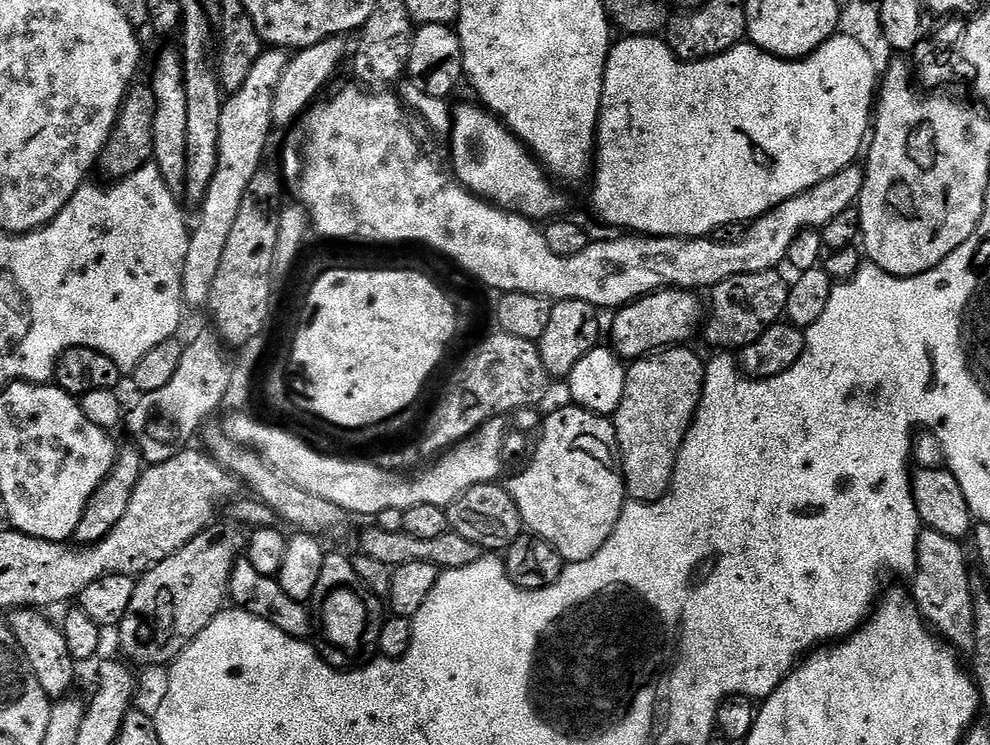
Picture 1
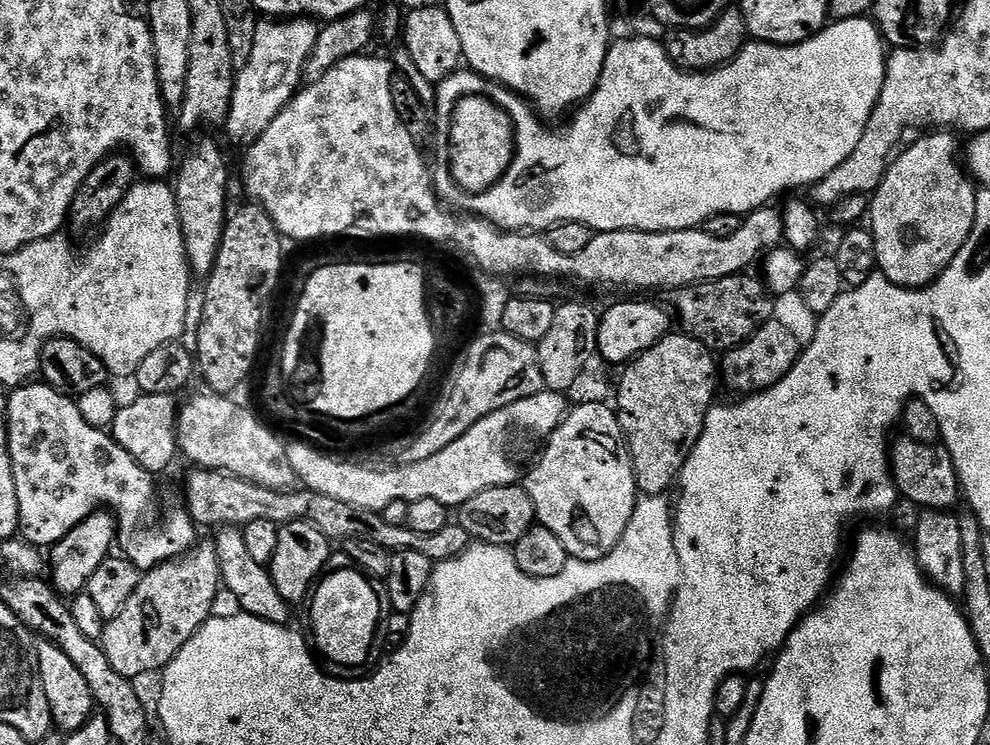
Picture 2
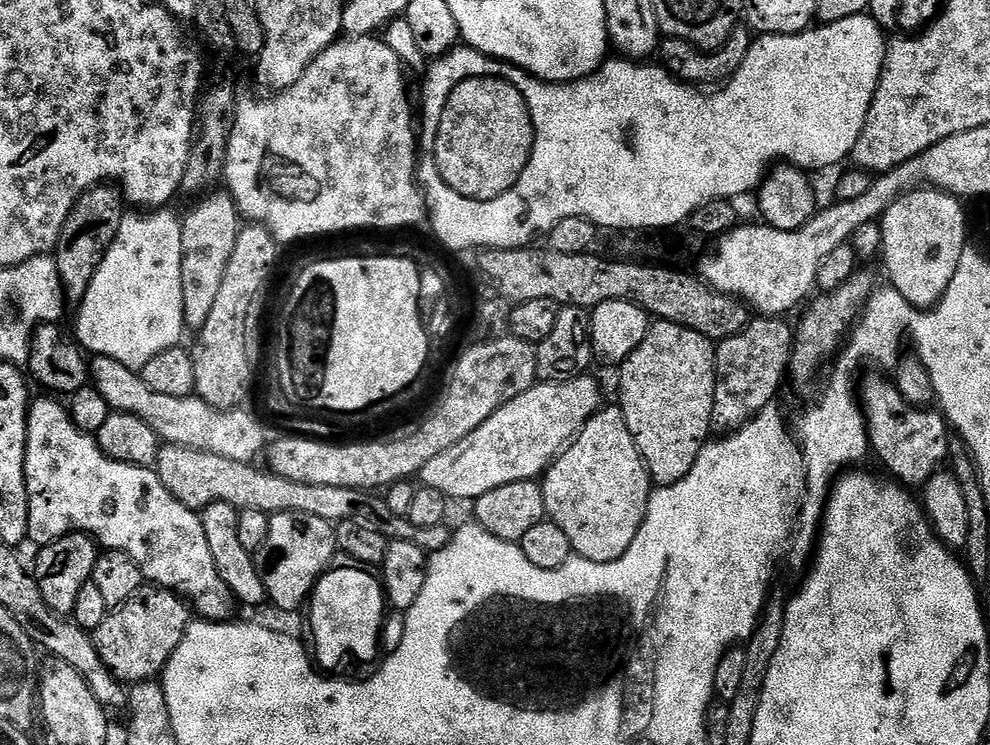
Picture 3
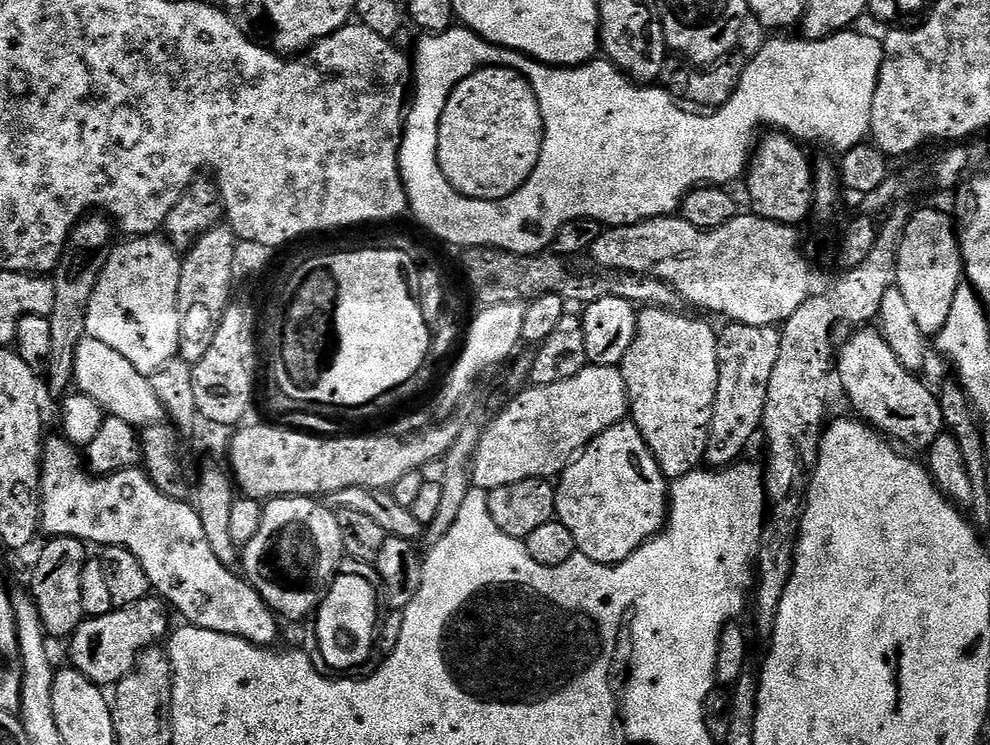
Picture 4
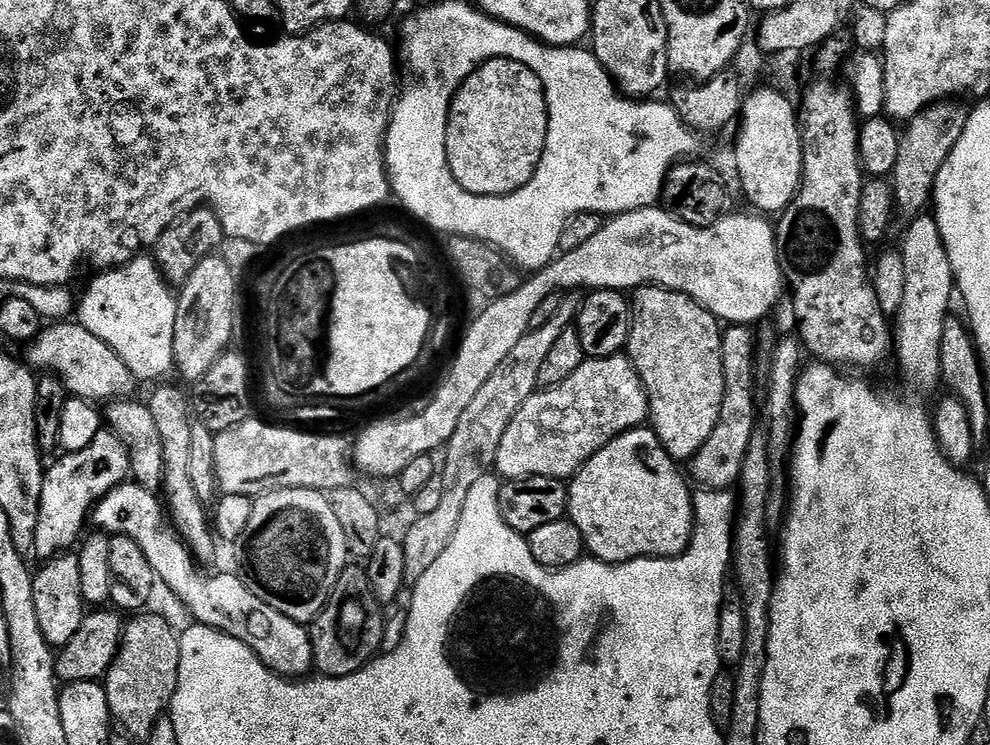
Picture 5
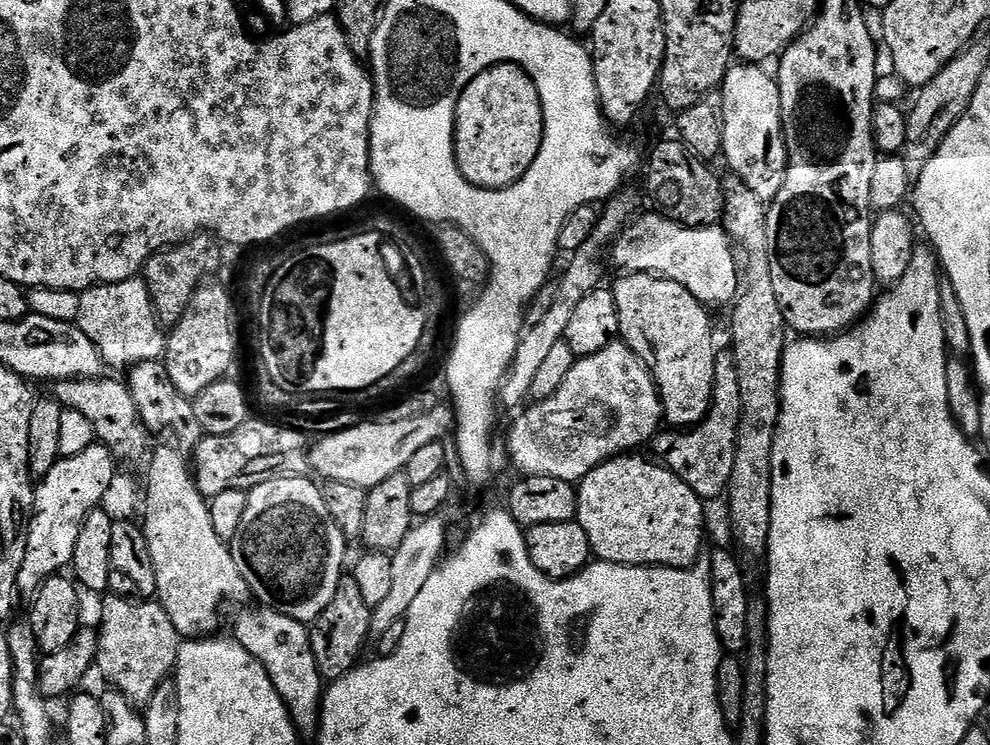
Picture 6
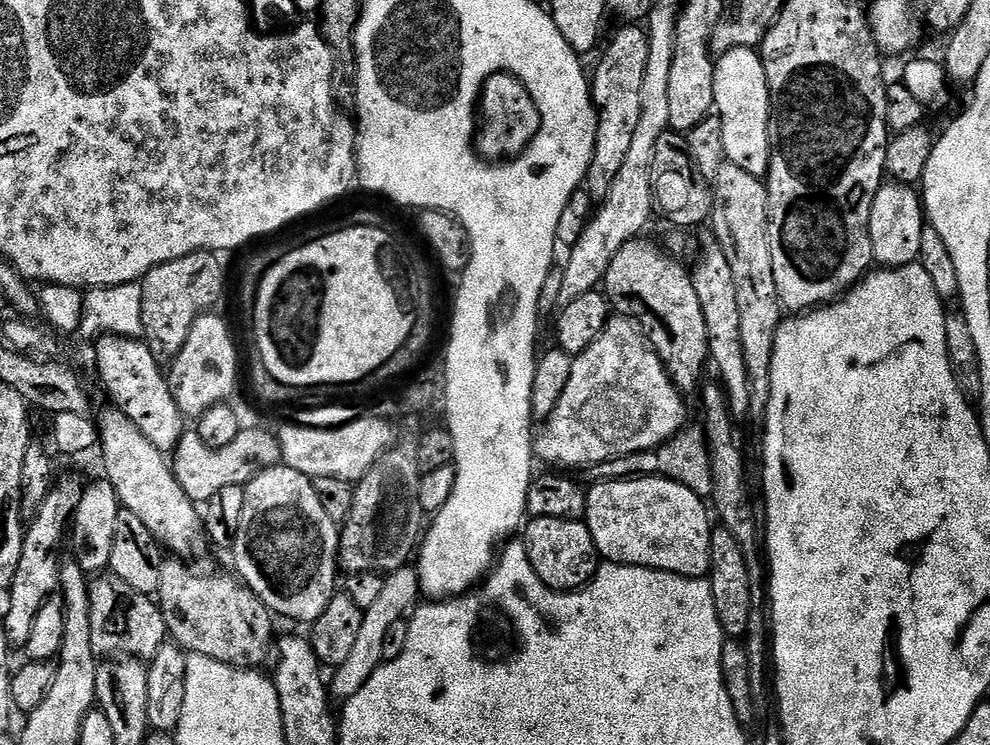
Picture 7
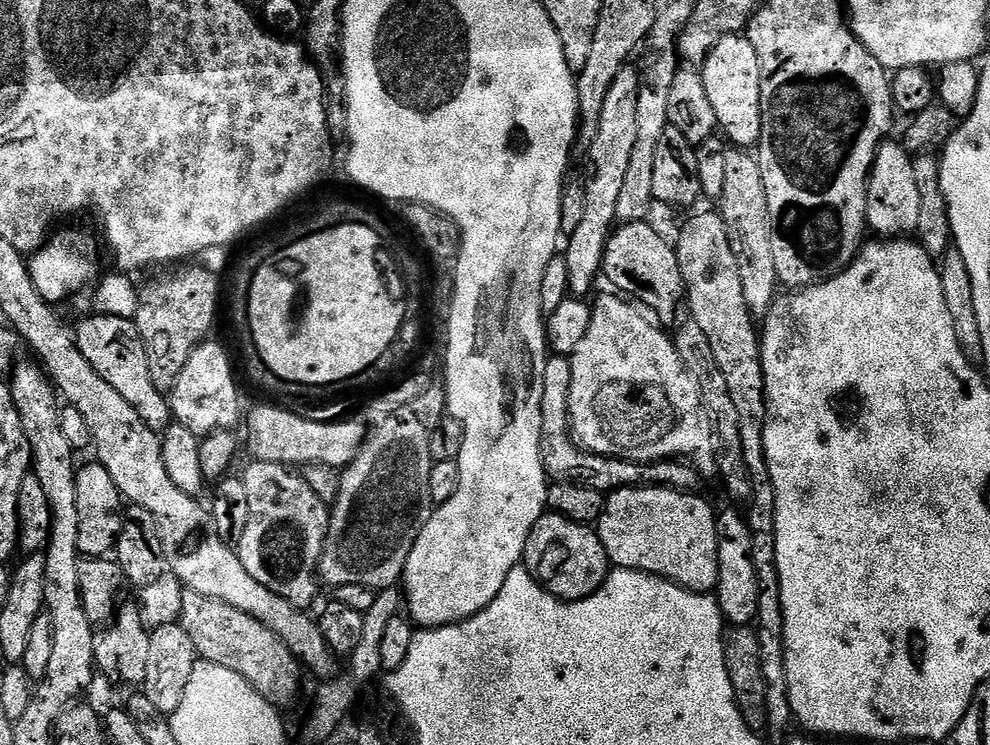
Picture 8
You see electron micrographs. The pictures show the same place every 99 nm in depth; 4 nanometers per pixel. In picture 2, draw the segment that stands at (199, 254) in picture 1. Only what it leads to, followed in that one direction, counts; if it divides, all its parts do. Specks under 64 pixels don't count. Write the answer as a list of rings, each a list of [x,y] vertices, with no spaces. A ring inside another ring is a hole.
[[[264,18],[257,23],[254,51],[250,53],[250,62],[239,65],[226,121],[228,136],[234,143],[241,146],[251,144],[292,103],[292,97],[305,79],[304,67],[319,34],[317,21],[311,18]]]

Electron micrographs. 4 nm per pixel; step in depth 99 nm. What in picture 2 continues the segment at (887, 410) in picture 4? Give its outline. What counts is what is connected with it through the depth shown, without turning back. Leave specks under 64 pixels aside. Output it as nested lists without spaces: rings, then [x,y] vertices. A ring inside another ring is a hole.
[[[901,435],[901,440],[893,439],[890,444],[890,467],[892,470],[892,480],[896,484],[897,493],[904,496],[912,504],[917,504],[917,509],[931,510],[934,512],[947,512],[955,509],[956,503],[961,503],[962,489],[960,487],[960,477],[956,470],[956,463],[952,461],[952,455],[947,448],[939,443],[927,444],[916,441],[914,438]]]

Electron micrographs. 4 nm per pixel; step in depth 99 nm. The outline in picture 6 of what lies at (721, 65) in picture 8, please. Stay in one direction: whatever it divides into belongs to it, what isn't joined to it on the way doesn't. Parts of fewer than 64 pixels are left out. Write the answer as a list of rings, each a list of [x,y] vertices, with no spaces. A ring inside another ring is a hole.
[[[736,62],[724,75],[722,85],[726,118],[723,159],[726,158],[731,173],[742,178],[746,186],[765,202],[770,202],[782,190],[788,169],[780,86],[768,70],[759,64]]]

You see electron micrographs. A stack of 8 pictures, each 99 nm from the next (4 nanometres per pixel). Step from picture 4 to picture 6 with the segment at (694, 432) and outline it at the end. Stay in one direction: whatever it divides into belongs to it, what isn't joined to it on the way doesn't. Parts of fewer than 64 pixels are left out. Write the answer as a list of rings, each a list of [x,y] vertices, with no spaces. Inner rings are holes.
[[[629,272],[617,275],[616,284],[611,285],[614,302],[618,302],[618,322],[623,343],[638,354],[638,358],[652,373],[656,392],[660,395],[660,405],[664,407],[663,419],[668,420],[673,429],[683,430],[700,424],[712,405],[714,390],[714,362],[718,345],[712,337],[712,320],[708,317],[709,309],[700,303],[686,286],[667,280],[664,276],[651,276]]]

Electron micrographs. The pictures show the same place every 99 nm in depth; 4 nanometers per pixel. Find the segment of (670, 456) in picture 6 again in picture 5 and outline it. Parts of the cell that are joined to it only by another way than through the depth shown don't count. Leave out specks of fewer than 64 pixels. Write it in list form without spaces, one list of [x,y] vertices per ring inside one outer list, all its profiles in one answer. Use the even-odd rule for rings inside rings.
[[[734,324],[722,332],[722,414],[718,414],[718,426],[714,434],[706,438],[702,450],[690,461],[691,479],[700,483],[701,489],[732,490],[739,485],[742,462],[750,447],[750,438],[758,431],[756,424],[756,356],[758,357],[758,336],[749,325]]]

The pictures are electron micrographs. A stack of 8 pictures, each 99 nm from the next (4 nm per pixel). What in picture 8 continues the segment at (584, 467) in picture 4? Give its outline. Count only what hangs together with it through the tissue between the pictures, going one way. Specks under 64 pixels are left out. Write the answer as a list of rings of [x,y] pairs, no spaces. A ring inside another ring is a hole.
[[[620,488],[616,492],[607,493],[606,499],[604,501],[604,513],[602,513],[600,516],[598,523],[595,525],[594,531],[596,535],[600,537],[600,541],[606,550],[609,561],[611,561],[611,563],[615,565],[616,568],[629,568],[635,572],[648,572],[652,576],[661,576],[663,580],[671,580],[673,584],[678,585],[680,588],[689,588],[692,592],[702,592],[708,594],[711,593],[713,589],[715,589],[716,583],[718,582],[718,530],[716,529],[716,517],[718,512],[717,509],[712,509],[702,497],[703,495],[700,494],[693,494],[691,492],[675,492],[674,490],[666,490],[665,488]]]

